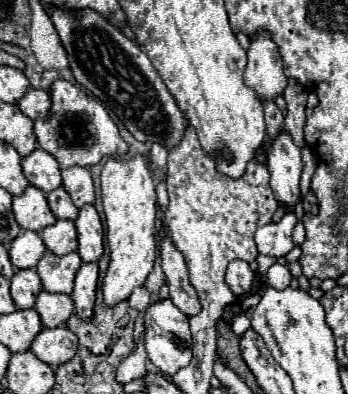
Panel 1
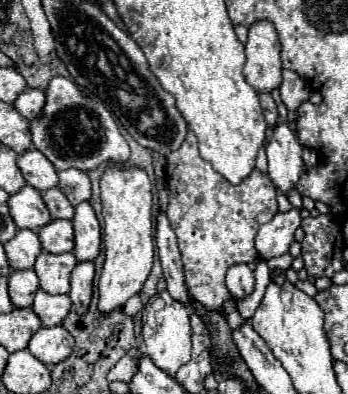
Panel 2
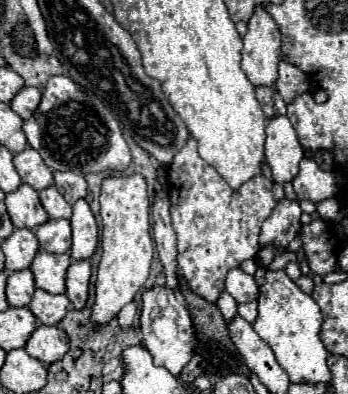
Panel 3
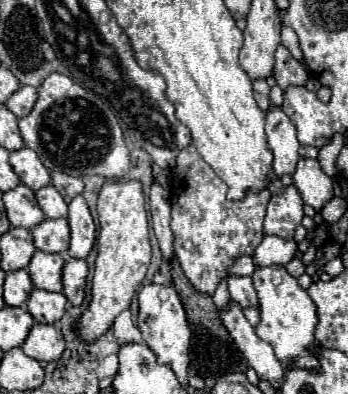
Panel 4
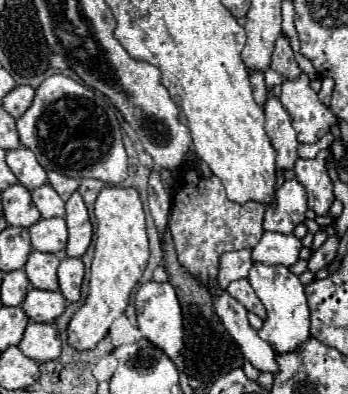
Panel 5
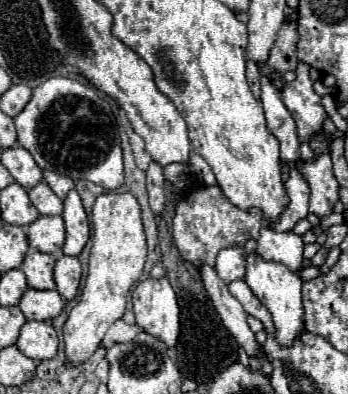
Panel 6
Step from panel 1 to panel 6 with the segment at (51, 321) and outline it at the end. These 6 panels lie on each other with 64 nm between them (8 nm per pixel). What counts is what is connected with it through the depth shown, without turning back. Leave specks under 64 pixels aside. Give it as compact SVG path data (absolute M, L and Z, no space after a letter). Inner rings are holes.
M28 288L22 294L18 306L26 316L26 320L52 320L62 312L64 300L56 290Z

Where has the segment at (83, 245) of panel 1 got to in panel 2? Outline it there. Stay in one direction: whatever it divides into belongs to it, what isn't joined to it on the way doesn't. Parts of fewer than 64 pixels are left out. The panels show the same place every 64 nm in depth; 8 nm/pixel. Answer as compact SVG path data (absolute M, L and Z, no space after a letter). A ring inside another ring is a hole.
M88 202L76 206L74 218L74 256L78 262L94 260L100 252L100 224Z

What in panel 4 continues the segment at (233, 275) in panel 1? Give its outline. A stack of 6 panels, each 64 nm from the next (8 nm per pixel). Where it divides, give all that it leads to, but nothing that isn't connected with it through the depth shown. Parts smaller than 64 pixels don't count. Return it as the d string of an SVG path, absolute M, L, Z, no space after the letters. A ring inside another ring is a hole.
M230 276L228 278L228 292L230 292L230 298L234 302L238 302L242 308L258 308L256 290L254 290L252 280L248 276L242 276L242 278Z

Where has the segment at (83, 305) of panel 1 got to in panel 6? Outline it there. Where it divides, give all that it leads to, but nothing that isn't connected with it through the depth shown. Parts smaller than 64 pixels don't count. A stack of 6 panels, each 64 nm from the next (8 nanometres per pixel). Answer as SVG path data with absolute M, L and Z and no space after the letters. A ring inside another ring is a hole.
M60 256L56 260L56 266L54 266L54 282L56 282L56 290L66 300L72 300L76 296L78 284L80 284L80 276L82 276L82 266L80 266L78 258Z

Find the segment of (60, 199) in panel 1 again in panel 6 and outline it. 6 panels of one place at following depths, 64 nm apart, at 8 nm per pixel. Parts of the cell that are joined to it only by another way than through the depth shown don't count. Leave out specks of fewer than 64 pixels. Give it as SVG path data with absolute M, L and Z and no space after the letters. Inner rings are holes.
M46 182L36 184L28 190L28 196L40 214L62 214L62 200L48 188Z

